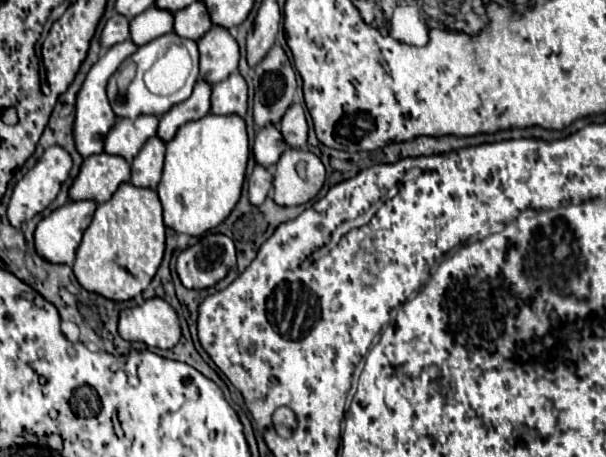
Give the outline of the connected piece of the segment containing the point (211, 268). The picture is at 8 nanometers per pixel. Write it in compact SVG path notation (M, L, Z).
M205 234L177 258L177 274L185 288L209 288L235 266L235 244L223 234Z

